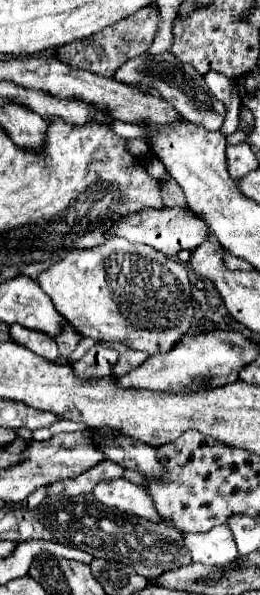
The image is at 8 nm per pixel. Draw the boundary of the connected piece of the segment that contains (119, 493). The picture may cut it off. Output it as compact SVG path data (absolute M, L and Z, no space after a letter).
M123 478L99 482L93 488L93 496L103 506L117 508L125 514L141 516L151 522L161 522L161 518L157 518L157 514L153 514L153 504L149 502L149 498L145 498L145 490L141 490L141 486L131 484Z

